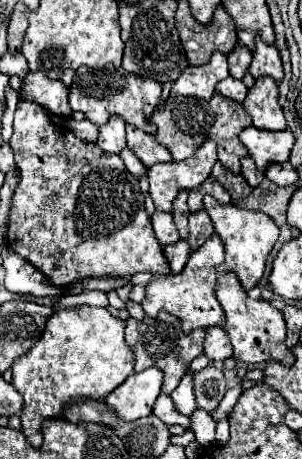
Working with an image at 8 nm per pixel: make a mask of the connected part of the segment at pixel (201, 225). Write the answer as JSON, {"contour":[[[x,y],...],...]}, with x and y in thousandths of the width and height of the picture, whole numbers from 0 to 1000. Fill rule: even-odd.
{"contour":[[[679,460],[659,464],[632,464],[626,468],[626,542],[646,547],[659,542],[692,516],[705,512],[705,490],[692,481],[692,468]]]}

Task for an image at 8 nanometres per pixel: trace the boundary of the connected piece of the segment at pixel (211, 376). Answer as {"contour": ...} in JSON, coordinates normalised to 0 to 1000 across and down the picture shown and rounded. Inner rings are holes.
{"contour":[[[692,795],[692,800],[666,804],[659,813],[646,813],[639,830],[646,830],[652,887],[685,900],[705,900],[725,887],[745,852],[752,852],[738,808],[719,804],[712,795]]]}

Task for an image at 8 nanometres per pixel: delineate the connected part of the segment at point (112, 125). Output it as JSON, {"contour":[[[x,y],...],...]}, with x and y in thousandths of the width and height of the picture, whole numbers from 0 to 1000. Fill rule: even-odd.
{"contour":[[[368,255],[361,268],[328,277],[328,303],[321,316],[348,329],[348,333],[374,333],[394,338],[414,320],[414,264],[401,264],[401,255]]]}

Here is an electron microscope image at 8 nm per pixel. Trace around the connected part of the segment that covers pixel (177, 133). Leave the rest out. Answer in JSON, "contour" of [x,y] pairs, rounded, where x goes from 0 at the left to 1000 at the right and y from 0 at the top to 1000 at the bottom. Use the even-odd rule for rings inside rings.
{"contour":[[[712,203],[699,220],[646,216],[646,211],[560,211],[540,242],[513,242],[500,268],[520,277],[520,307],[546,316],[573,342],[573,351],[606,351],[639,342],[639,329],[666,320],[679,303],[705,303],[725,325],[725,351],[765,377],[791,377],[791,351],[818,338],[811,316],[791,307],[791,290],[811,277],[831,277],[805,229],[745,216],[738,207]]]}

